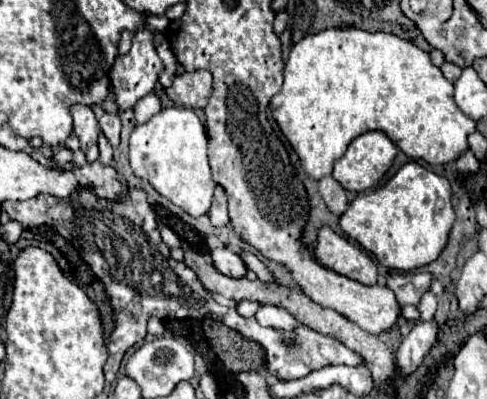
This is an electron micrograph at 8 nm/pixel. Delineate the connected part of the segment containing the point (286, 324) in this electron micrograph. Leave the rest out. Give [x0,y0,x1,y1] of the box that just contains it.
[255,305,299,331]

